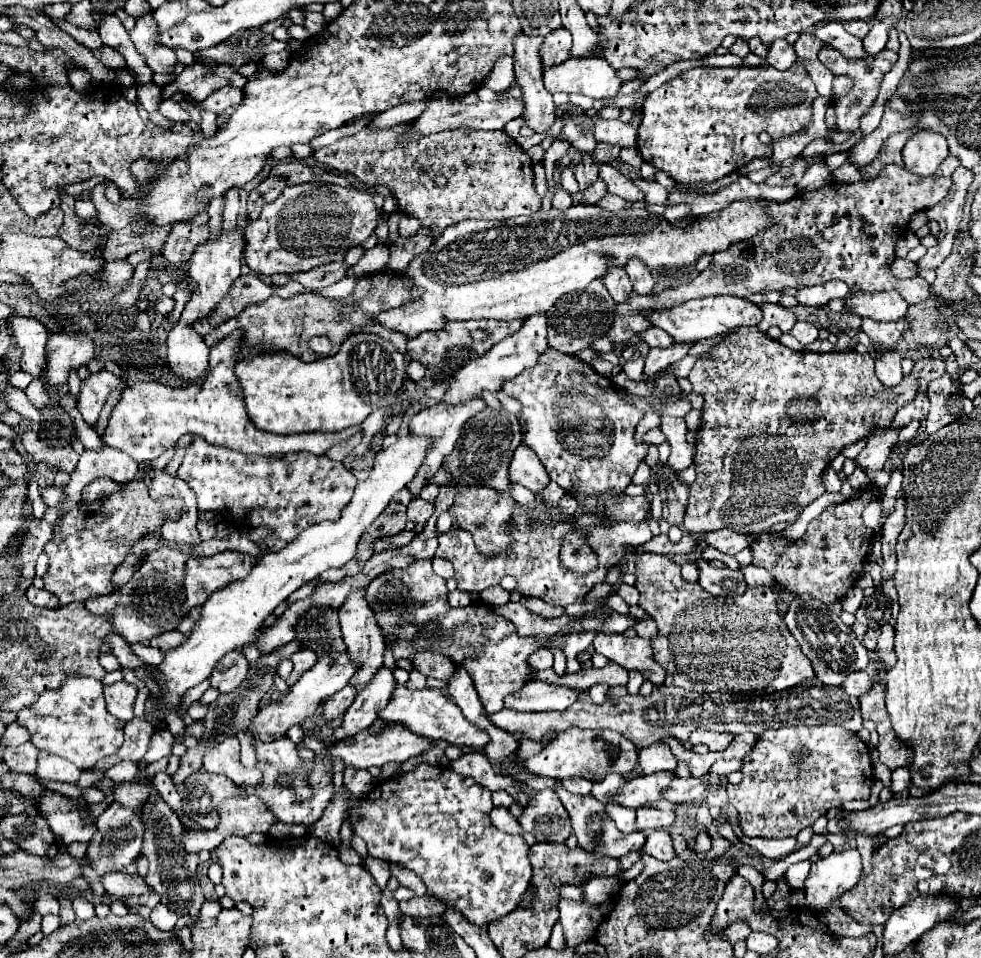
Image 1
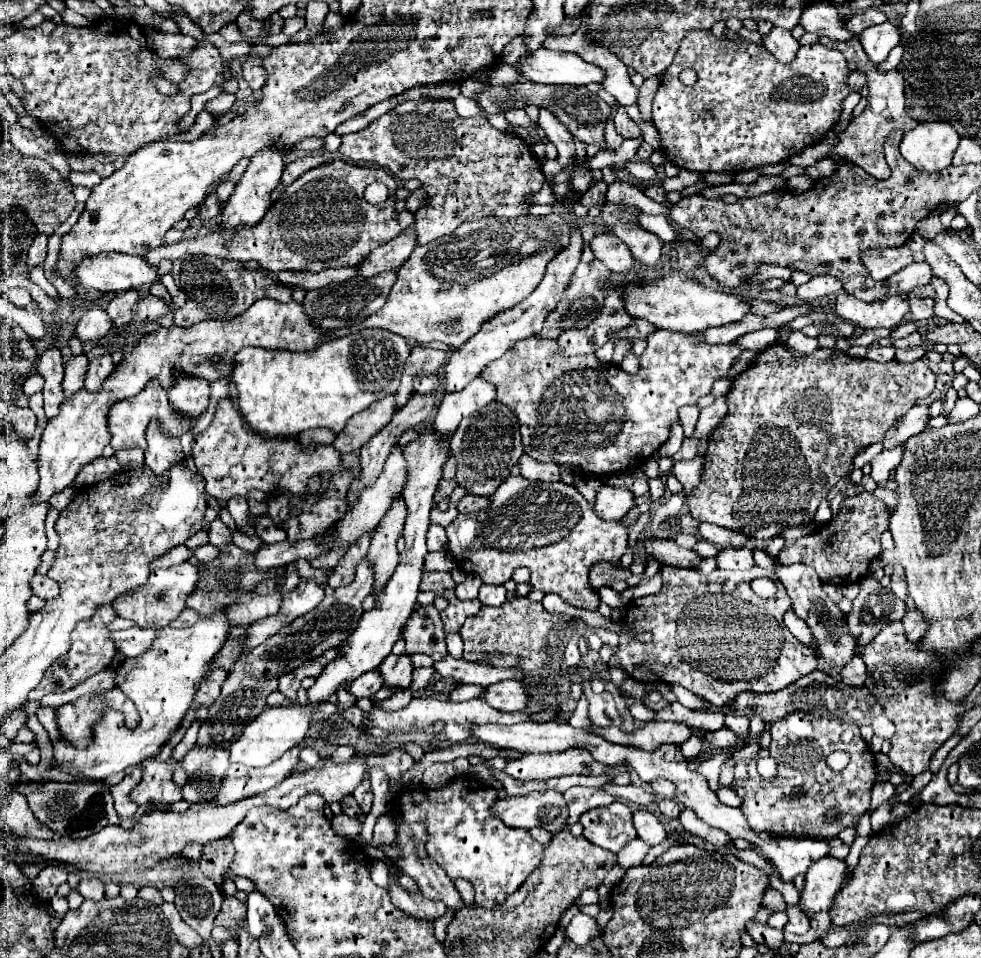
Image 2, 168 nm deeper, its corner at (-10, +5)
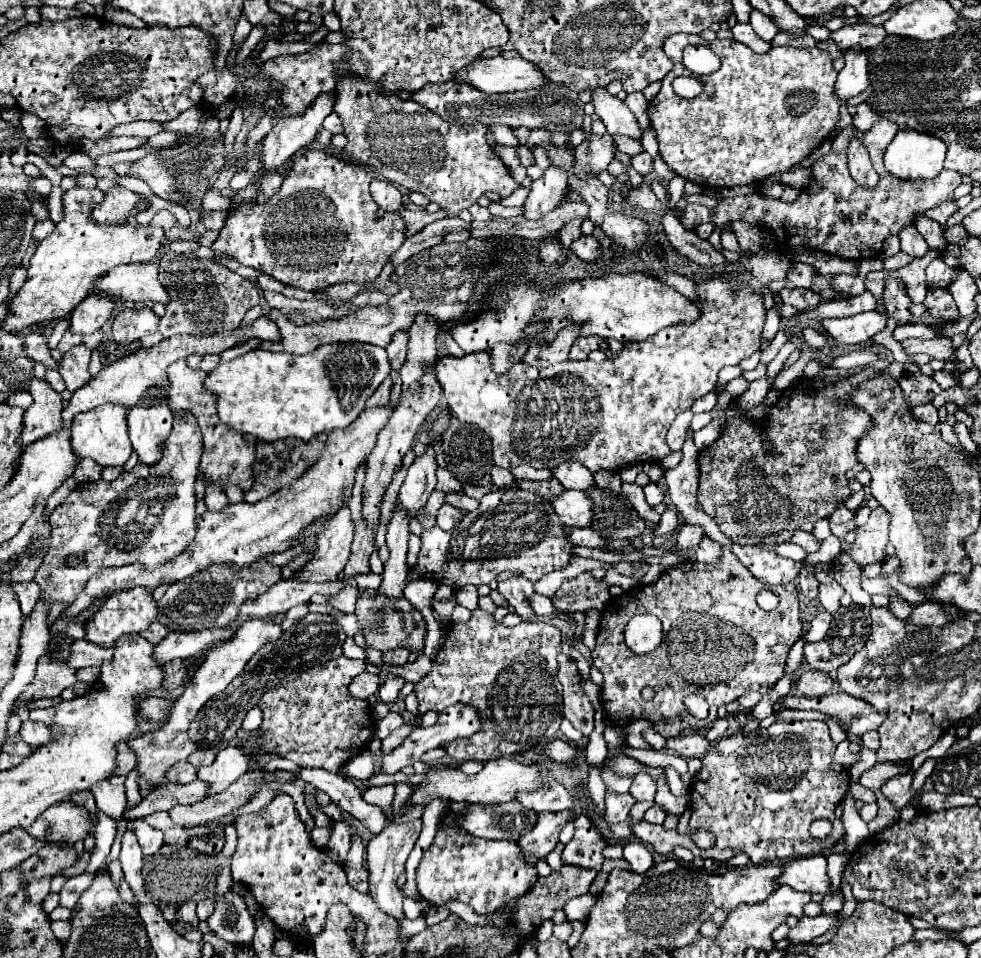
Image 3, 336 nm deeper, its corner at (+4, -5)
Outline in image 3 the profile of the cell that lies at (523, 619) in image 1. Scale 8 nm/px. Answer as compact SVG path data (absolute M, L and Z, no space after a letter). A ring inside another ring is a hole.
M474 610L472 618L466 624L452 624L440 652L432 660L432 670L416 684L416 698L420 714L428 710L442 712L446 706L464 702L472 704L484 716L484 726L470 738L458 738L454 742L444 744L448 756L452 760L494 760L502 756L512 756L522 750L530 750L542 742L548 742L556 736L562 720L562 686L558 682L558 654L562 650L562 634L556 626L546 622L520 622L514 628L496 622L492 614L484 610Z

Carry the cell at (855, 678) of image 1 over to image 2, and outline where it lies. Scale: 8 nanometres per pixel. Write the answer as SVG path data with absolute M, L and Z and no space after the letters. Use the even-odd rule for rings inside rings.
M856 656L854 660L850 660L844 668L840 668L840 680L848 686L862 686L864 684L864 676L866 676L866 668L864 662Z

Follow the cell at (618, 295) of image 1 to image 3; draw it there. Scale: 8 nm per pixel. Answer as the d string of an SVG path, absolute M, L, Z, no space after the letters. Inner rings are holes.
M590 234L590 236L580 236L570 250L584 262L596 262L602 256L602 244Z

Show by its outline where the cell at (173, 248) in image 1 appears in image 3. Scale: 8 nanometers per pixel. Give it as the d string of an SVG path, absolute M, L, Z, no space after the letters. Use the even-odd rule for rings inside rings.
M218 188L206 190L202 198L202 212L216 212L216 210L226 210L226 208L228 208L228 198L224 198Z

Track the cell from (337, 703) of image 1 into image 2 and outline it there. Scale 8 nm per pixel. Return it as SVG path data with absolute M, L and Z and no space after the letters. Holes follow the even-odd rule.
M372 670L372 672L364 672L360 678L352 680L350 692L352 692L356 698L370 698L370 696L374 696L382 686L384 686L384 678L380 676L380 670Z

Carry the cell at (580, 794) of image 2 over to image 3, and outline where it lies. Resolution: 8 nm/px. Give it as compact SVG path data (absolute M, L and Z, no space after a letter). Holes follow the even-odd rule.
M572 810L562 812L540 812L536 826L518 840L526 862L534 864L538 858L546 858L558 844L558 834L568 820L574 820Z

